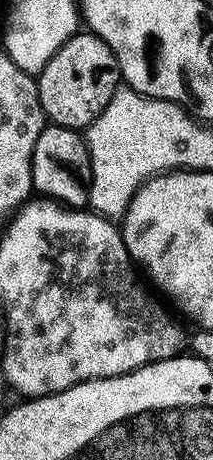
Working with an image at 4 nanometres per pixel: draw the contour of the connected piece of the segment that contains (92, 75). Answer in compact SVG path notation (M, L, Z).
M78 33L70 37L57 50L55 57L47 61L36 81L39 105L43 105L46 120L55 127L74 129L90 127L95 117L107 109L111 97L123 83L115 53L111 53L109 46L92 33Z

